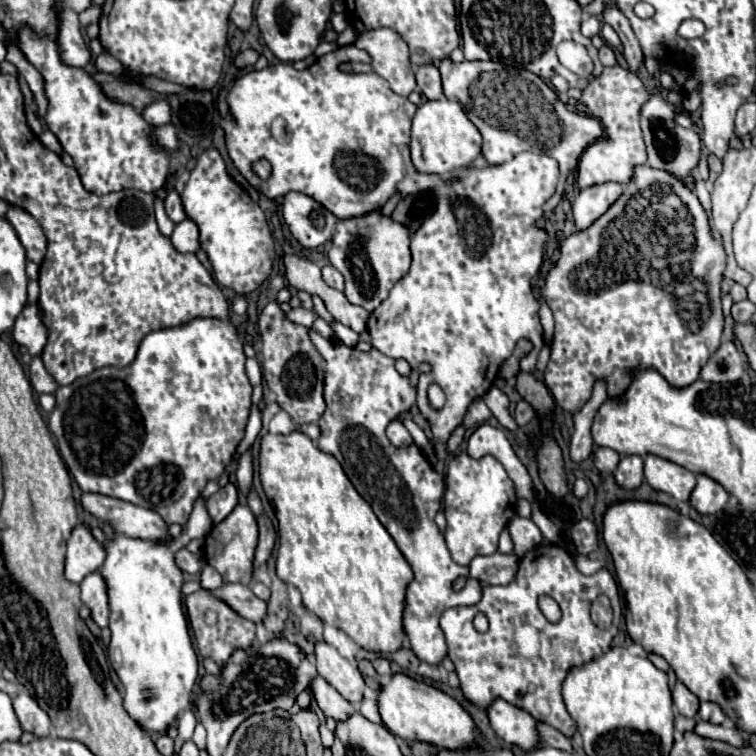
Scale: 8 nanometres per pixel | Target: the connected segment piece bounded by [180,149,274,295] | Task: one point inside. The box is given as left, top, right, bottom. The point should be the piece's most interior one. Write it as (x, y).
(233, 231)

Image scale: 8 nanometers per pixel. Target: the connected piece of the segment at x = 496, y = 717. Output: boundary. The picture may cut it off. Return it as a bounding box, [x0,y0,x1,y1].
[486,699,538,751]

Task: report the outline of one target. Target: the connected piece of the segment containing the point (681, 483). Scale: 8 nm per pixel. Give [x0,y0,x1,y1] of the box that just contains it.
[644,455,696,501]

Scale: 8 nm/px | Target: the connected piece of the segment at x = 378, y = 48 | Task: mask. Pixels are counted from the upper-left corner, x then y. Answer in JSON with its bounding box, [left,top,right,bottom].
[356,29,416,97]

